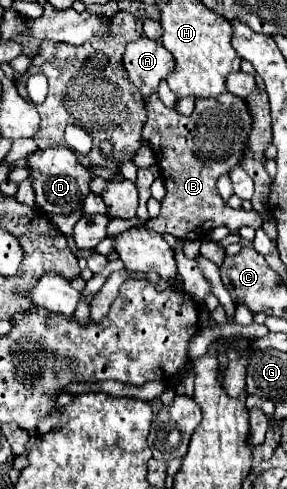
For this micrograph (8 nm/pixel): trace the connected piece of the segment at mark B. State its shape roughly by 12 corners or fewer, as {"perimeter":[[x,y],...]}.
{"perimeter":[[147,99],[141,139],[167,193],[139,227],[183,241],[263,227],[215,189],[241,163],[245,99],[197,99],[191,115]]}

